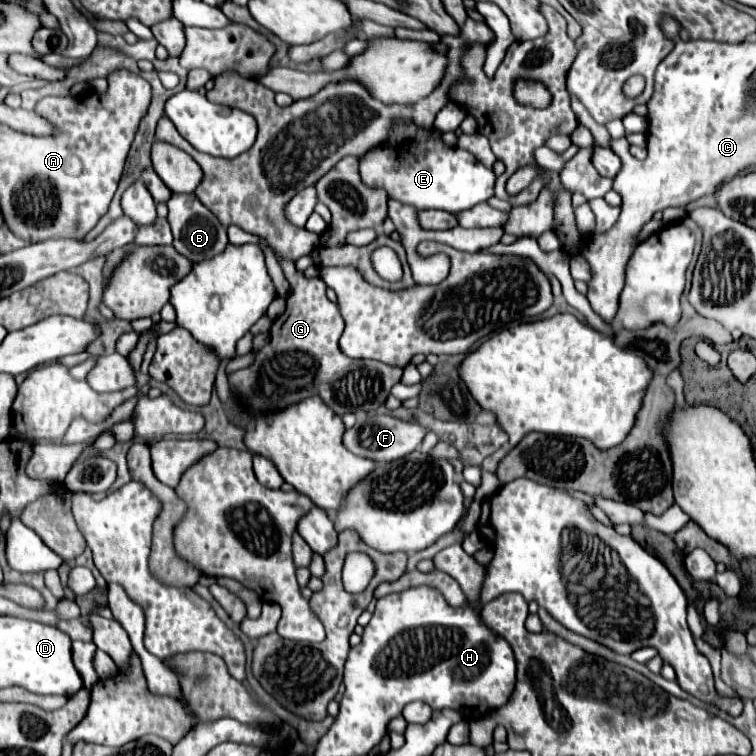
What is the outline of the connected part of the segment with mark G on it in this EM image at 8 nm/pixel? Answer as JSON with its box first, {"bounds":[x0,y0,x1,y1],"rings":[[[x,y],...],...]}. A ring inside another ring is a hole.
{"bounds":[228,262,402,420],"rings":[[[280,262],[280,266],[290,282],[286,312],[272,322],[270,342],[258,350],[256,362],[250,368],[228,374],[232,398],[242,408],[248,408],[252,420],[258,414],[280,412],[308,396],[322,396],[324,404],[338,416],[358,412],[358,406],[362,412],[378,410],[386,402],[390,388],[400,382],[402,370],[376,360],[352,360],[342,354],[338,338],[344,324],[338,306],[326,296],[324,280],[306,280],[292,262]]]}

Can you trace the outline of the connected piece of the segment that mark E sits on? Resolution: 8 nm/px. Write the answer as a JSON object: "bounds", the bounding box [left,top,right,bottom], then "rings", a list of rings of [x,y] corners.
{"bounds":[360,122,496,214],"rings":[[[398,122],[388,142],[364,154],[360,174],[366,184],[384,188],[390,198],[396,198],[402,204],[416,206],[418,210],[434,208],[454,214],[490,200],[496,186],[494,170],[480,164],[470,152],[444,146],[440,132],[436,130],[420,130],[404,122]]]}

